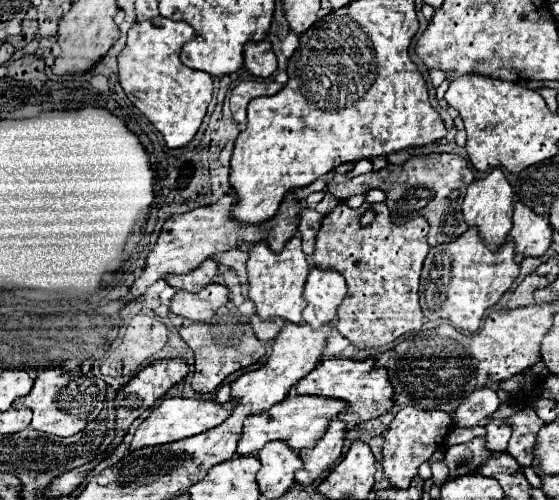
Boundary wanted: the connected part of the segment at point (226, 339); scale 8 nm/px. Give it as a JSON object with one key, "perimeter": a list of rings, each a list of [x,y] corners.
{"perimeter":[[[188,323],[180,327],[180,337],[188,343],[196,357],[196,371],[192,375],[192,389],[196,393],[212,393],[234,371],[256,363],[264,353],[264,345],[252,335],[250,325],[204,325]]]}

